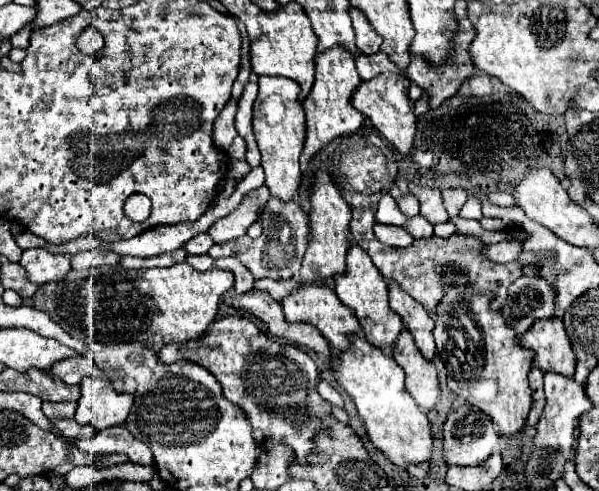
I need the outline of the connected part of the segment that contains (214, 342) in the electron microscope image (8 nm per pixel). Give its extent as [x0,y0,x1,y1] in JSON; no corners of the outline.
[159,316,329,466]

